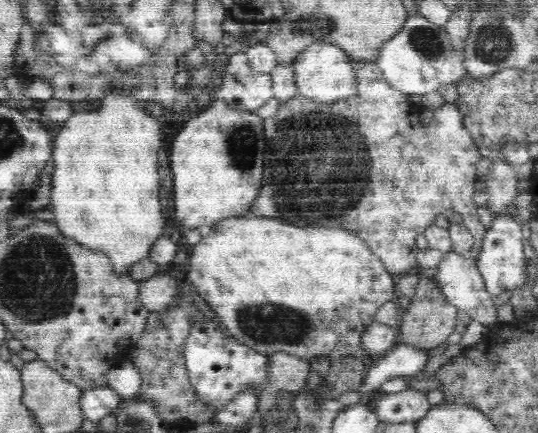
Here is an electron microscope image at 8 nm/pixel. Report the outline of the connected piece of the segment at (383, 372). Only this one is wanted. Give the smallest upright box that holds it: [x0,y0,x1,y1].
[361,343,431,394]

